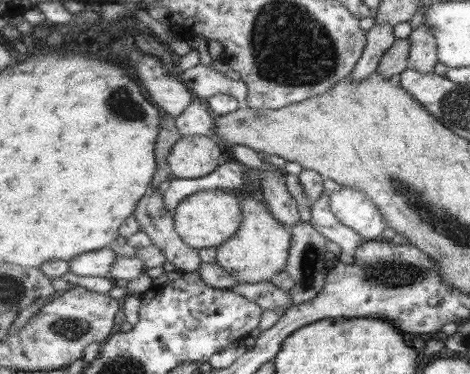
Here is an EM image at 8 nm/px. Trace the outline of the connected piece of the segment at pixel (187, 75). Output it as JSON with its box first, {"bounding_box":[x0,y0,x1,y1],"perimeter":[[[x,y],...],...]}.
{"bounding_box":[180,65,249,107],"perimeter":[[[205,65],[181,72],[180,77],[198,97],[208,99],[215,94],[229,94],[231,97],[236,97],[244,107],[249,107],[249,100],[247,100],[249,84],[247,82],[230,79],[225,74],[213,71]]]}

